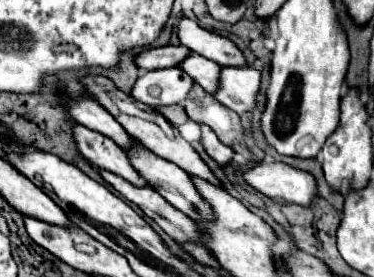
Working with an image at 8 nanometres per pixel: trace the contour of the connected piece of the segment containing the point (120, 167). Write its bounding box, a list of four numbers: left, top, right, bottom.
[71,123,145,187]

